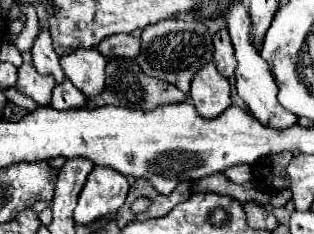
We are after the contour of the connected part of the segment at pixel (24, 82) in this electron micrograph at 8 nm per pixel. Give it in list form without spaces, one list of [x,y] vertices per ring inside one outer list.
[[[23,64],[19,68],[19,80],[17,80],[17,90],[23,92],[25,96],[33,98],[39,106],[49,106],[49,98],[51,98],[51,90],[55,86],[55,80],[51,74],[43,76],[39,74],[33,64]]]

